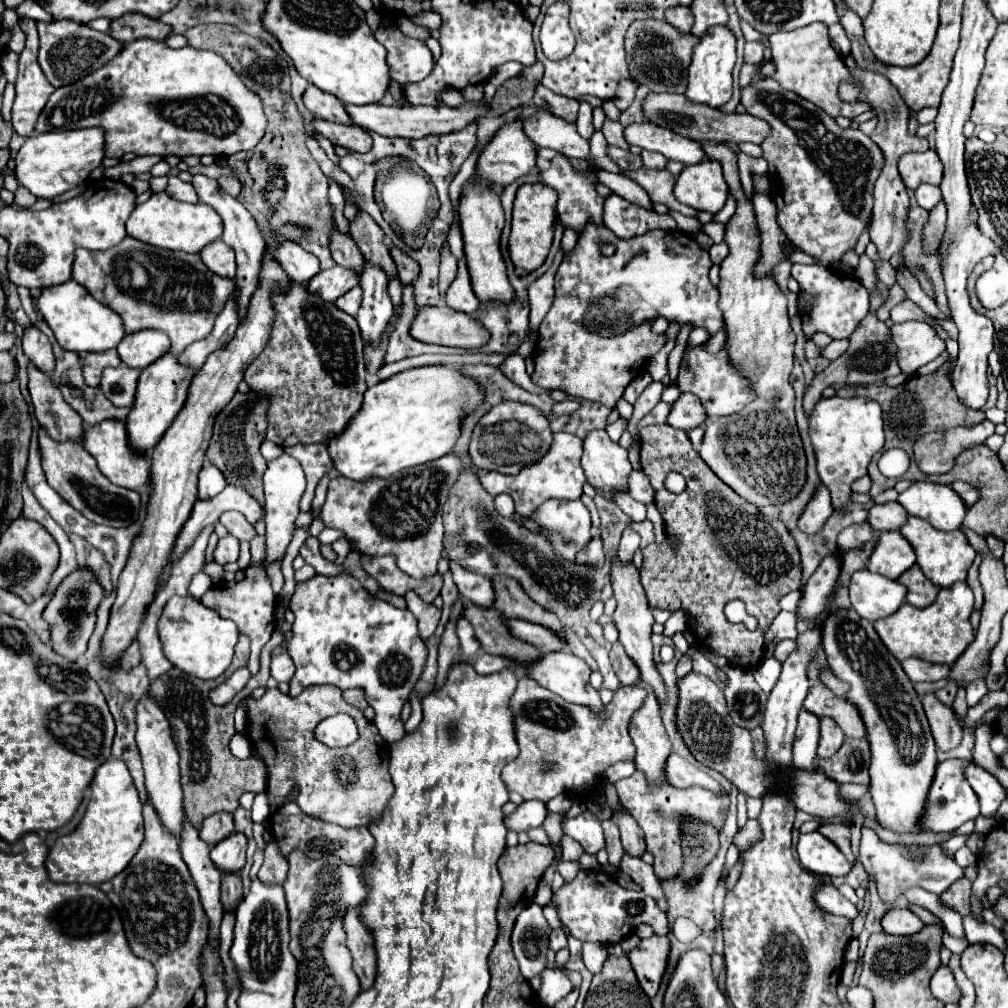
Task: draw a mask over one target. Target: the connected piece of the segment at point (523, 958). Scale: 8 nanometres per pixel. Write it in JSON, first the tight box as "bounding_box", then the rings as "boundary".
{"bounding_box":[511,903,551,979],"boundary":[[[531,903],[517,917],[511,945],[519,961],[521,973],[525,979],[533,979],[543,973],[547,967],[547,949],[549,949],[551,927],[543,917],[543,907]]]}

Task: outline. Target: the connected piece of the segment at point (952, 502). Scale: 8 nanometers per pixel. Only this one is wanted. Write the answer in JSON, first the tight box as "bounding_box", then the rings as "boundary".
{"bounding_box":[899,481,967,531],"boundary":[[[915,481],[899,495],[899,503],[909,515],[921,517],[941,531],[959,529],[967,513],[967,507],[949,485],[929,481]]]}

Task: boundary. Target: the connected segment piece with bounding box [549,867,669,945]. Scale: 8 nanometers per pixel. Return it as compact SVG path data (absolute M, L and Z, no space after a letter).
M581 867L573 881L565 883L553 893L549 905L557 909L557 915L561 923L569 929L569 933L583 943L591 941L613 945L627 937L631 929L635 929L639 923L649 923L655 935L669 935L667 915L655 905L653 897L647 897L643 891L623 889L615 879L599 871L589 871Z

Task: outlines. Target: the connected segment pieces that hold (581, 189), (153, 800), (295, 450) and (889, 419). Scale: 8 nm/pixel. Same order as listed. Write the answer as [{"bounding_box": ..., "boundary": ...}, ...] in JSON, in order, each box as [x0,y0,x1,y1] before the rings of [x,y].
[{"bounding_box":[539,153,603,233],"boundary":[[[557,153],[553,159],[551,159],[551,167],[541,171],[539,173],[541,181],[549,187],[553,187],[559,195],[559,201],[557,201],[557,219],[563,227],[569,227],[573,229],[575,233],[581,233],[585,229],[585,225],[589,221],[593,221],[595,225],[603,225],[603,197],[597,193],[597,177],[595,177],[595,171],[587,171],[587,173],[577,173],[573,169],[573,165],[569,163],[569,159],[561,153]]]},{"bounding_box":[137,695,183,837],"boundary":[[[145,695],[137,705],[137,747],[143,759],[145,787],[147,787],[149,803],[157,811],[163,827],[175,837],[179,837],[183,831],[183,791],[179,783],[179,753],[171,739],[171,731],[169,731],[165,713],[159,709],[159,705],[149,695]]]},{"bounding_box":[285,443,333,511],"boundary":[[[325,443],[295,445],[295,447],[287,447],[285,453],[293,455],[303,465],[303,471],[307,475],[307,489],[305,489],[305,493],[301,497],[301,511],[309,511],[319,479],[325,473],[329,473],[331,467],[333,467],[331,465],[331,457],[327,453],[327,445]]]},{"bounding_box":[837,365,985,455],"boundary":[[[951,365],[941,367],[939,371],[935,371],[933,375],[925,375],[925,377],[911,377],[907,383],[899,385],[899,387],[887,387],[887,385],[853,385],[853,387],[843,387],[837,389],[839,397],[867,397],[867,399],[875,399],[879,401],[879,405],[883,407],[883,421],[885,421],[885,447],[883,449],[891,449],[891,447],[901,447],[905,449],[909,455],[913,455],[913,443],[917,441],[917,437],[931,433],[931,431],[947,431],[953,429],[957,425],[971,425],[971,423],[981,423],[985,421],[985,413],[983,411],[975,411],[975,409],[967,409],[959,397],[955,397],[955,389],[949,381],[949,373],[951,373]]]}]

